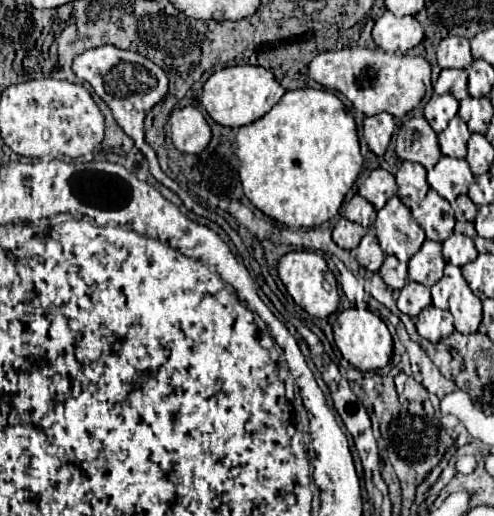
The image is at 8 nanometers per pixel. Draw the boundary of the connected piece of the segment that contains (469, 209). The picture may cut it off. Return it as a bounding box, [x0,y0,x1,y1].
[452,196,477,222]

